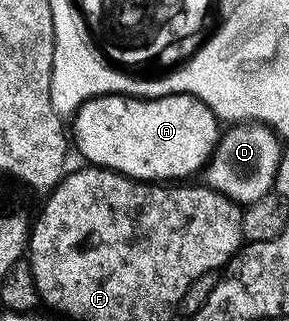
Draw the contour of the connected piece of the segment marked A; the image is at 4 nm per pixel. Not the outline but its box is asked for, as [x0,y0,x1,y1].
[71,92,219,182]

